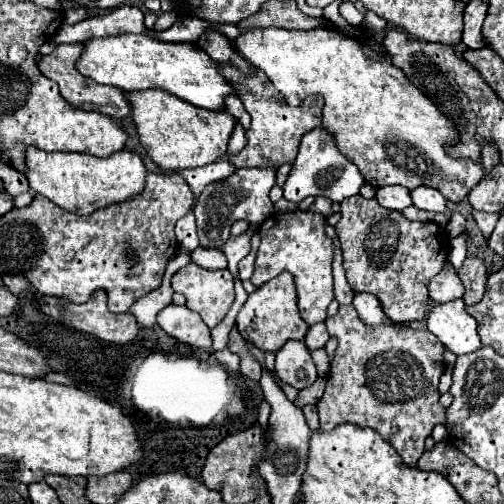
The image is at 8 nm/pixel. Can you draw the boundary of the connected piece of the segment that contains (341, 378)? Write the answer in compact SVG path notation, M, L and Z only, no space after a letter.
M341 305L337 315L327 317L325 325L331 337L339 339L339 347L331 361L331 373L327 377L327 387L317 403L321 431L331 431L341 423L351 423L357 427L375 429L393 449L401 455L405 465L417 465L423 453L425 439L435 425L445 425L445 407L439 403L439 377L443 375L443 343L435 339L427 329L413 329L411 325L367 325L359 319L353 305Z

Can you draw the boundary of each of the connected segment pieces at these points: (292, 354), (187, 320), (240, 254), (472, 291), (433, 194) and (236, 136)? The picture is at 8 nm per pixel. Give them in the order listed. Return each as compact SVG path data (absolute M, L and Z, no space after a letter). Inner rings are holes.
M287 341L275 353L275 373L279 379L295 389L311 387L317 379L317 367L311 359L311 351L303 341Z
M167 305L157 315L159 327L171 337L199 349L211 349L211 333L198 313L186 305Z
M249 225L249 229L241 235L231 235L229 241L225 243L225 247L221 247L221 251L225 253L227 261L229 261L229 271L233 275L237 275L237 263L249 255L251 251L251 237L255 233L255 227Z
M467 257L463 265L459 267L459 277L465 285L465 295L463 301L467 305L475 305L481 301L485 293L485 283L487 283L487 267L479 257Z
M417 187L417 189L413 189L411 199L413 199L413 205L419 207L419 209L427 209L427 211L435 211L435 213L445 213L447 211L445 197L433 187Z
M237 123L237 129L235 129L235 133L231 135L231 141L229 141L227 155L231 155L231 153L237 153L241 147L245 147L245 131L243 131L243 129L241 129L241 125Z

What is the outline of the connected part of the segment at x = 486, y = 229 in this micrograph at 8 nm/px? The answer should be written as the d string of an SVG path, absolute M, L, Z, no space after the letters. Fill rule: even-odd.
M473 211L471 215L473 215L477 227L483 231L483 237L487 239L487 237L491 235L491 231L495 229L495 223L497 223L497 219L499 219L499 213L481 213L481 211Z

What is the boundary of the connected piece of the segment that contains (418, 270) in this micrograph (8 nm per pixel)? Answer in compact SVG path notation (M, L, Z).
M353 195L341 203L339 223L335 225L343 249L343 267L355 293L373 293L383 313L395 323L425 319L429 281L443 269L449 255L449 239L437 223L409 221L399 211L385 209L377 199Z

